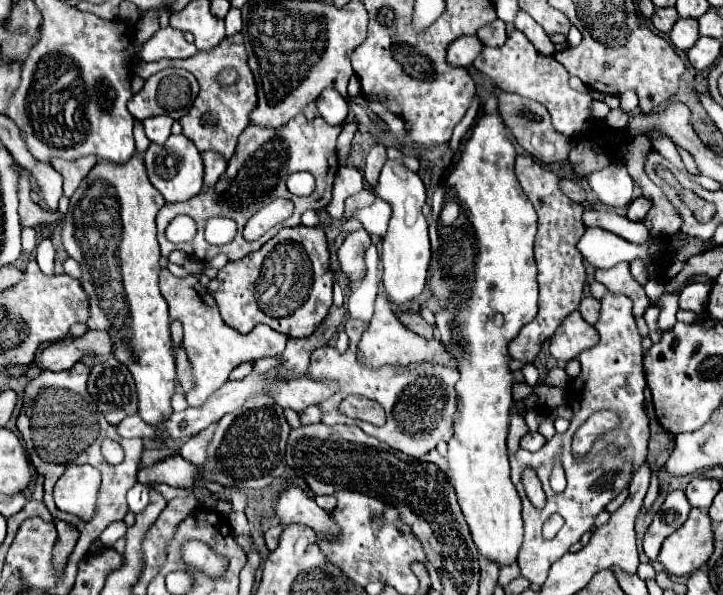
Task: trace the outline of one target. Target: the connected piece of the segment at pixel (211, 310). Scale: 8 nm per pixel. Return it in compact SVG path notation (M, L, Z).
M166 268L160 270L160 292L170 306L170 320L180 320L184 328L182 346L186 350L186 356L192 366L192 376L194 376L194 388L186 394L186 400L190 406L200 406L216 388L220 388L228 380L228 374L236 366L282 354L288 340L282 332L276 332L264 324L256 326L250 334L240 334L232 330L220 318L216 302L208 294L208 290L206 290L206 302L204 302L204 292L200 292L196 284L200 284L196 276L178 278L170 274Z

